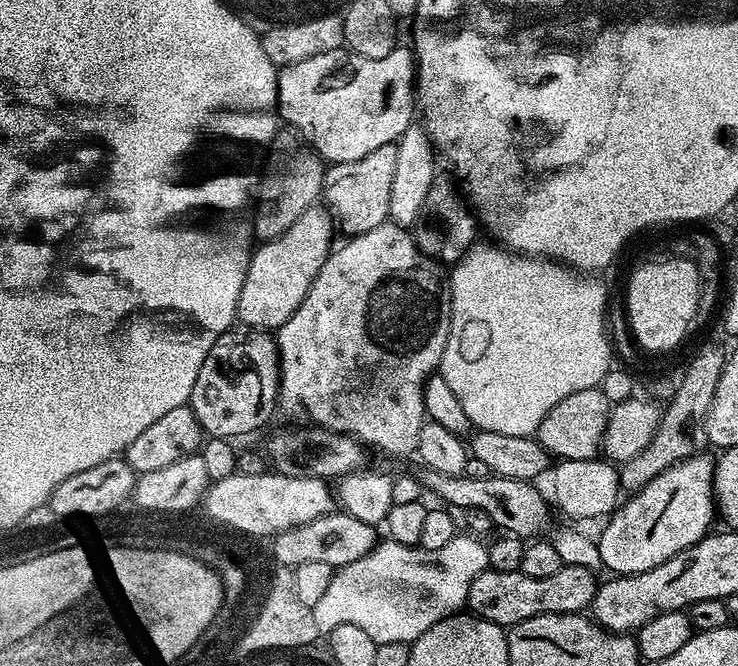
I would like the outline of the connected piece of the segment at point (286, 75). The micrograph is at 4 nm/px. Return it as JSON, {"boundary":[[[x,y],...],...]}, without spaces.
{"boundary":[[[397,46],[390,54],[386,54],[386,58],[366,58],[357,52],[348,51],[347,47],[342,47],[338,50],[330,50],[326,54],[314,54],[314,58],[306,58],[302,62],[283,65],[283,67],[279,69],[276,77],[276,103],[278,105],[279,119],[283,121],[283,123],[285,120],[285,122],[293,128],[289,129],[291,129],[307,147],[311,148],[321,160],[327,162],[329,165],[354,162],[358,158],[366,158],[366,154],[371,154],[374,150],[378,150],[378,146],[395,144],[403,132],[414,123],[414,113],[417,111],[415,90],[416,57],[411,47],[408,46]]]}

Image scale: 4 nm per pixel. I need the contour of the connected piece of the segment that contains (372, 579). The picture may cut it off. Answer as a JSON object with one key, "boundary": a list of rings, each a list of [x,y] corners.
{"boundary":[[[458,534],[437,552],[426,551],[418,546],[399,544],[388,538],[377,543],[372,552],[358,562],[350,562],[345,568],[333,571],[332,580],[326,586],[322,598],[312,608],[312,617],[320,634],[327,634],[338,626],[349,624],[358,626],[374,638],[378,645],[382,642],[402,642],[411,645],[430,626],[449,615],[450,609],[444,605],[444,591],[449,588],[456,592],[460,584],[456,581],[456,572],[452,568],[472,568],[471,570],[484,570],[490,566],[487,545],[472,534]]]}

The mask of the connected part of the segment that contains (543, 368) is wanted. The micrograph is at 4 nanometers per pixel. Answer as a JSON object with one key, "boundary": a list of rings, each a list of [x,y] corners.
{"boundary":[[[483,242],[473,244],[466,255],[456,261],[451,269],[450,330],[438,372],[459,398],[469,425],[485,432],[531,437],[542,422],[542,418],[546,418],[546,414],[550,410],[554,410],[554,406],[558,406],[558,402],[562,402],[562,398],[570,398],[570,394],[578,394],[578,390],[600,388],[604,376],[613,367],[614,349],[610,343],[609,333],[606,331],[606,309],[604,310],[608,304],[608,292],[604,289],[599,275],[578,272],[555,260],[521,254],[515,250],[509,250],[499,243],[496,244],[483,244]]]}

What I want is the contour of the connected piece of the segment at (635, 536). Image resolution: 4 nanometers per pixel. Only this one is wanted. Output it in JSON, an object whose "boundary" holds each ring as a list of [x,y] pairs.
{"boundary":[[[697,454],[662,470],[662,474],[658,474],[658,478],[646,487],[631,493],[628,501],[624,500],[607,517],[608,525],[598,536],[603,567],[609,568],[612,574],[633,576],[654,566],[662,566],[666,558],[674,558],[674,554],[694,546],[702,537],[709,535],[713,527],[712,516],[714,520],[718,512],[712,491],[715,469],[713,457]]]}

